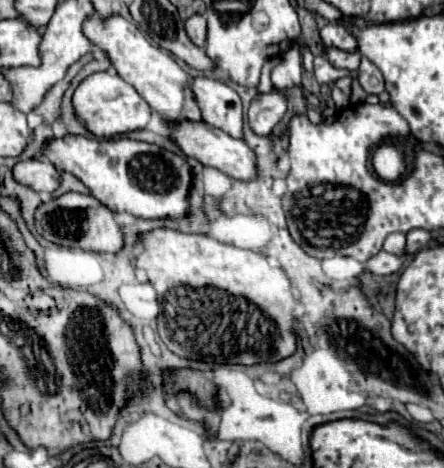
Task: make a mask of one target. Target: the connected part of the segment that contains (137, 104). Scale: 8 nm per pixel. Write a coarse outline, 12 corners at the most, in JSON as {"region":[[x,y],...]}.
{"region":[[96,72],[74,92],[96,138],[144,130],[150,106],[118,74]]}

